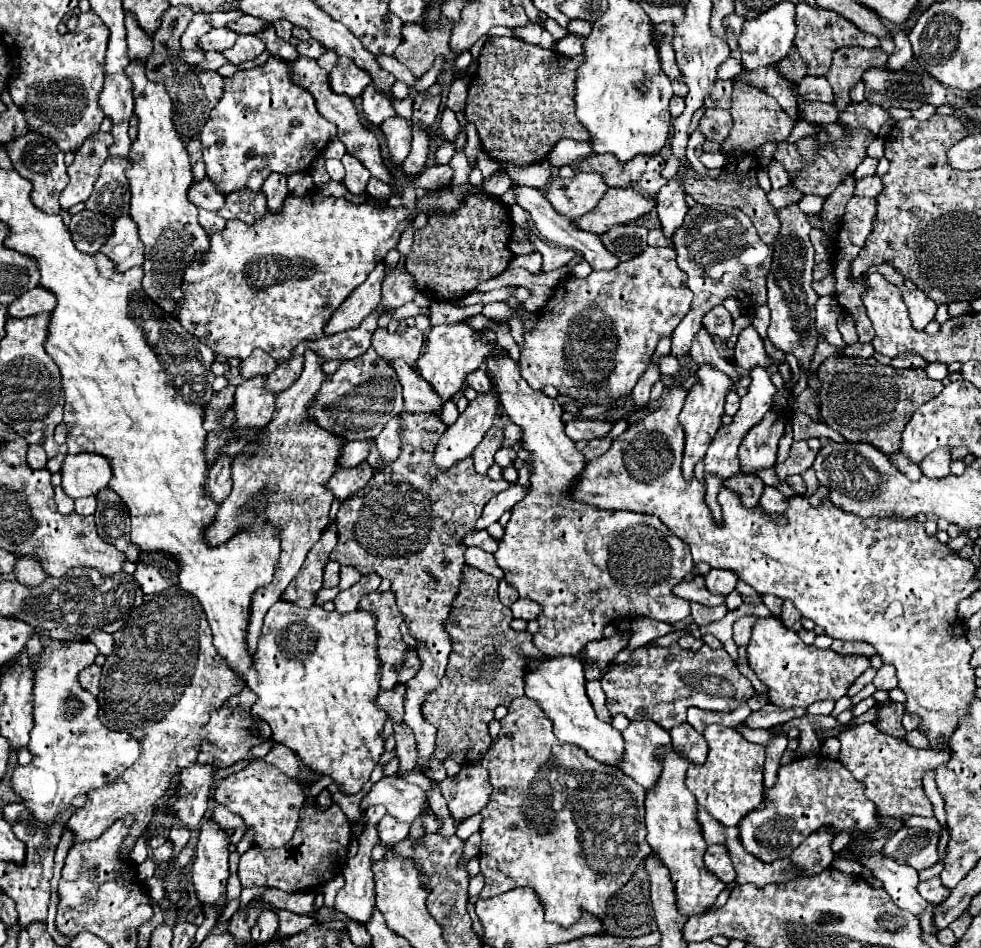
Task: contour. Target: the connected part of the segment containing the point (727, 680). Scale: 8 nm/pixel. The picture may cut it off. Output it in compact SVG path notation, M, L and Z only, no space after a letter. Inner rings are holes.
M677 643L671 647L639 647L631 653L629 661L615 665L603 679L603 691L607 695L607 705L611 715L625 715L627 719L651 719L659 723L663 729L671 729L675 725L686 722L685 711L689 707L701 707L709 711L733 711L735 707L747 703L747 699L753 695L753 685L747 677L743 677L733 659L725 653L725 649L709 649L703 645L699 651L685 651Z

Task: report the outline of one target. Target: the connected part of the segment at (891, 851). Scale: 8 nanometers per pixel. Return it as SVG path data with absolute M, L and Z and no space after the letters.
M901 827L887 839L881 853L889 855L891 859L897 859L897 863L905 863L917 871L923 871L935 865L935 861L939 859L937 843L937 833L931 833L921 827Z

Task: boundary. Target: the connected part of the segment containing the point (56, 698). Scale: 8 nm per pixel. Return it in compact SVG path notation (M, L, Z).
M35 637L41 641L43 649L33 679L35 725L29 741L33 761L13 769L11 789L21 797L25 807L29 807L35 821L53 825L71 807L77 795L103 787L137 761L141 743L127 731L107 729L99 719L97 699L85 691L77 679L85 667L95 663L99 649L91 641Z

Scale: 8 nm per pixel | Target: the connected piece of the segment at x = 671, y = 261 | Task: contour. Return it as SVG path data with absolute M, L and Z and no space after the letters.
M647 247L641 255L637 255L635 259L631 261L625 261L625 263L619 263L613 271L593 271L589 277L585 279L577 279L577 277L565 277L557 287L555 287L555 293L553 297L547 301L547 305L539 311L539 323L537 327L531 331L531 333L525 333L525 347L521 349L521 375L523 379L533 387L533 389L543 389L545 385L553 385L557 387L557 391L561 395L569 395L573 399L579 399L579 401L589 401L589 405L597 403L611 403L623 395L631 395L631 389L635 387L637 379L645 373L653 353L655 353L655 347L659 343L661 337L671 337L675 327L679 325L679 321L685 317L685 313L689 311L689 303L693 299L693 293L689 291L687 283L685 283L685 273L677 267L675 263L675 253L671 251L671 247Z

